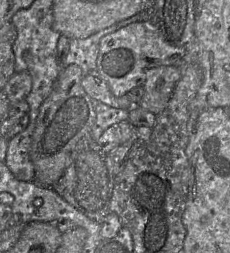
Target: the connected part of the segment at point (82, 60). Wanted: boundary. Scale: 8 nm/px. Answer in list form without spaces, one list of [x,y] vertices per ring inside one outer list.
[[[127,19],[105,28],[85,39],[70,39],[70,50],[63,60],[63,67],[76,64],[82,69],[84,77],[87,74],[89,67],[93,67],[95,61],[97,65],[101,39],[126,26]]]

